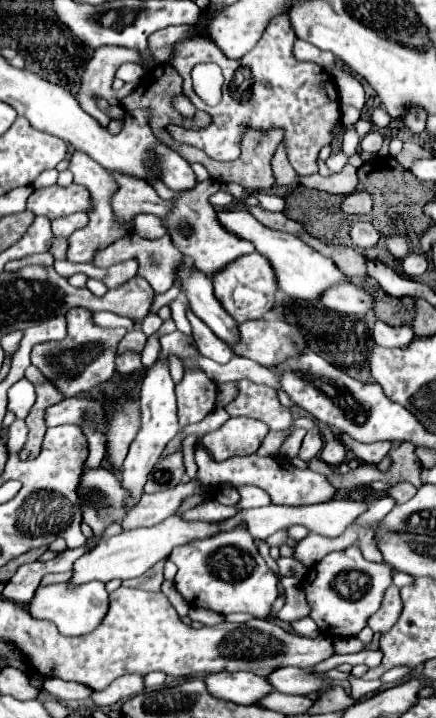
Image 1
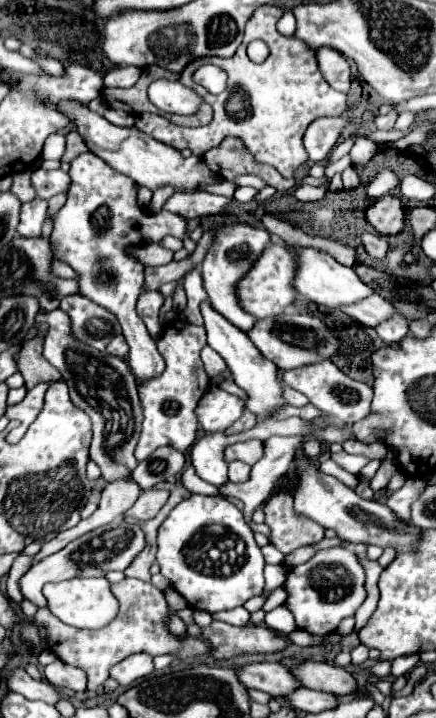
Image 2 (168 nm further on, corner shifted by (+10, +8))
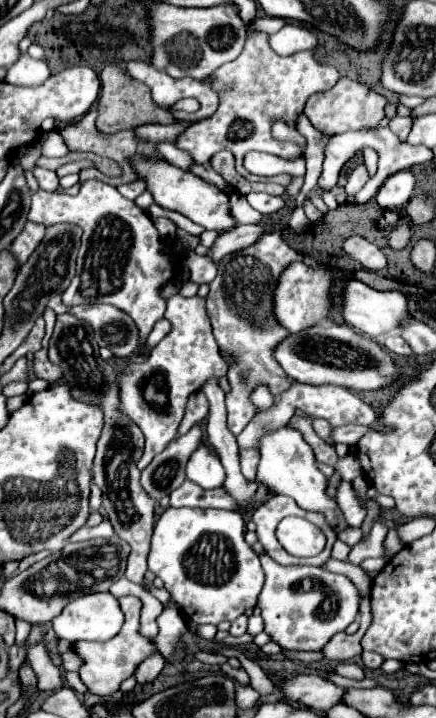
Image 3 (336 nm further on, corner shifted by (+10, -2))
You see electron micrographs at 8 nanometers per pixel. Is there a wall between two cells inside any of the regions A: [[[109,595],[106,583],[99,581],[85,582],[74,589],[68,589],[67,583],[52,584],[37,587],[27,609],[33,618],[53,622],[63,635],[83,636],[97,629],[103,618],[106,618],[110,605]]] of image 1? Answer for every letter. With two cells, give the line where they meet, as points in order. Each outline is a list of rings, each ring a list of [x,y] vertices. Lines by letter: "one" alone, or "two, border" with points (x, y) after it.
A: one

